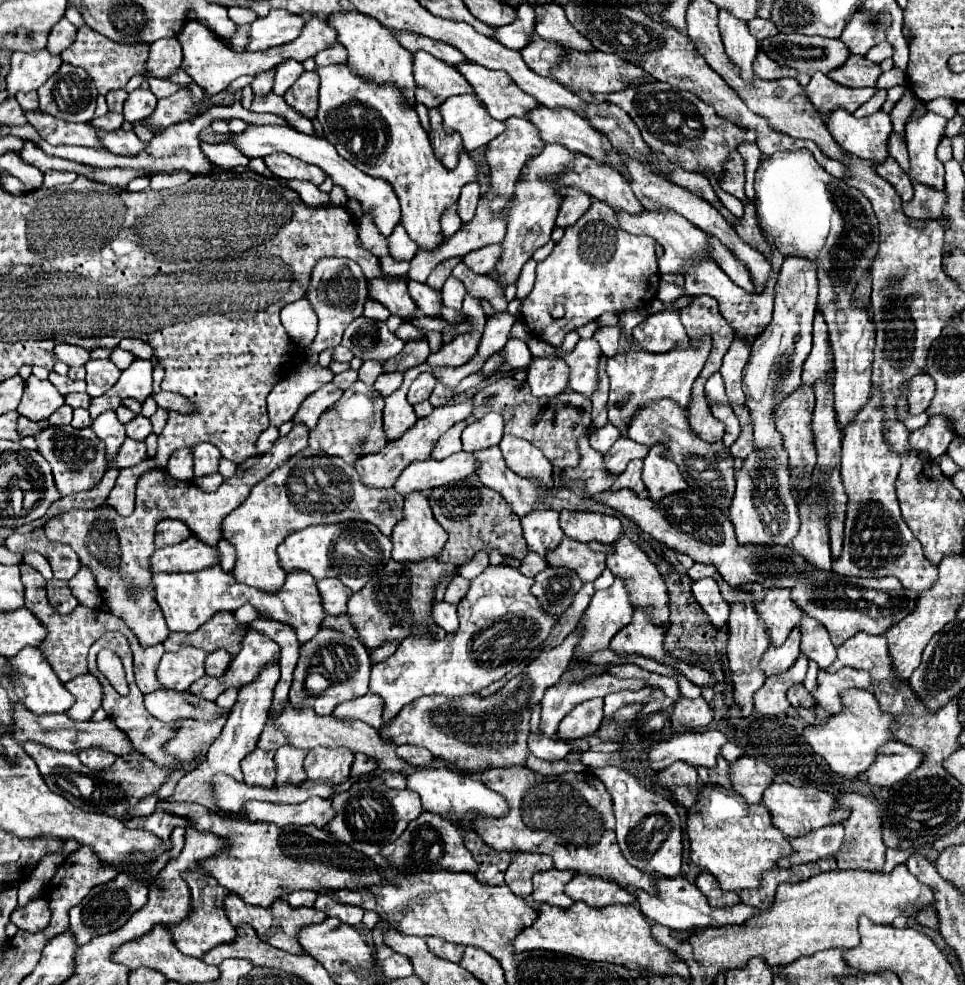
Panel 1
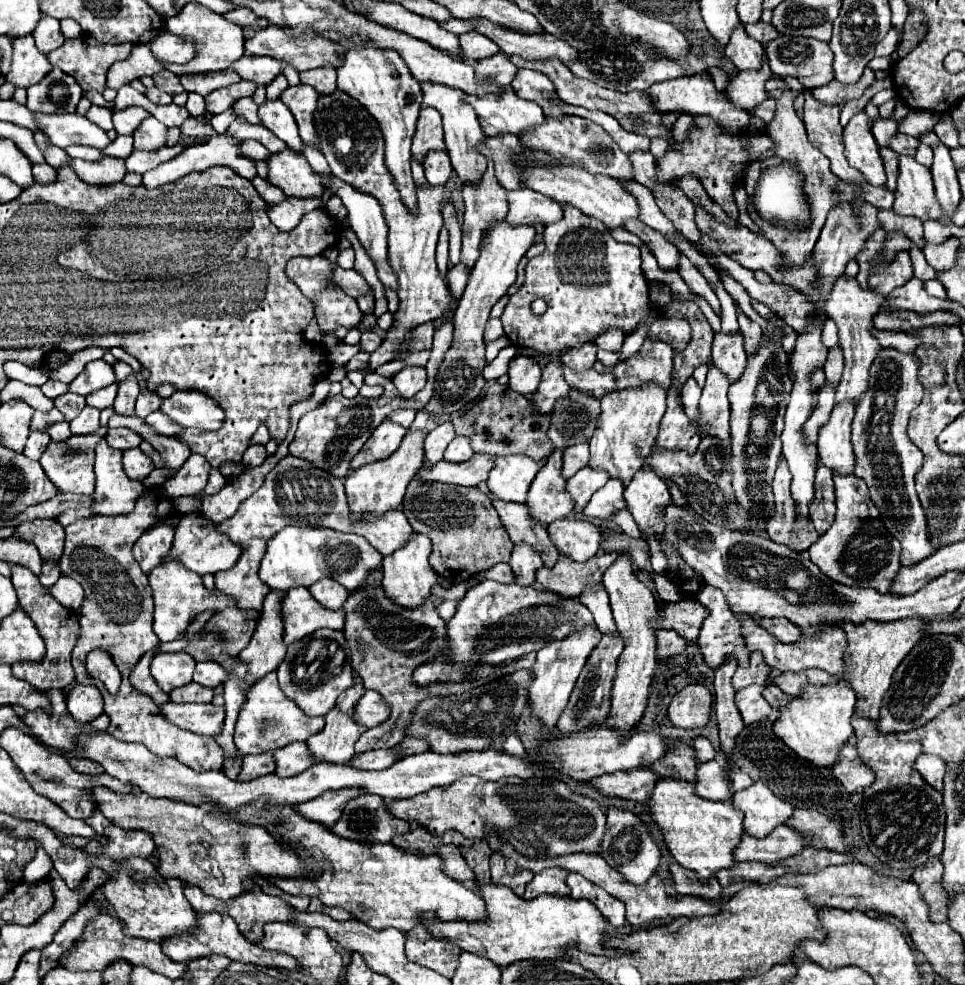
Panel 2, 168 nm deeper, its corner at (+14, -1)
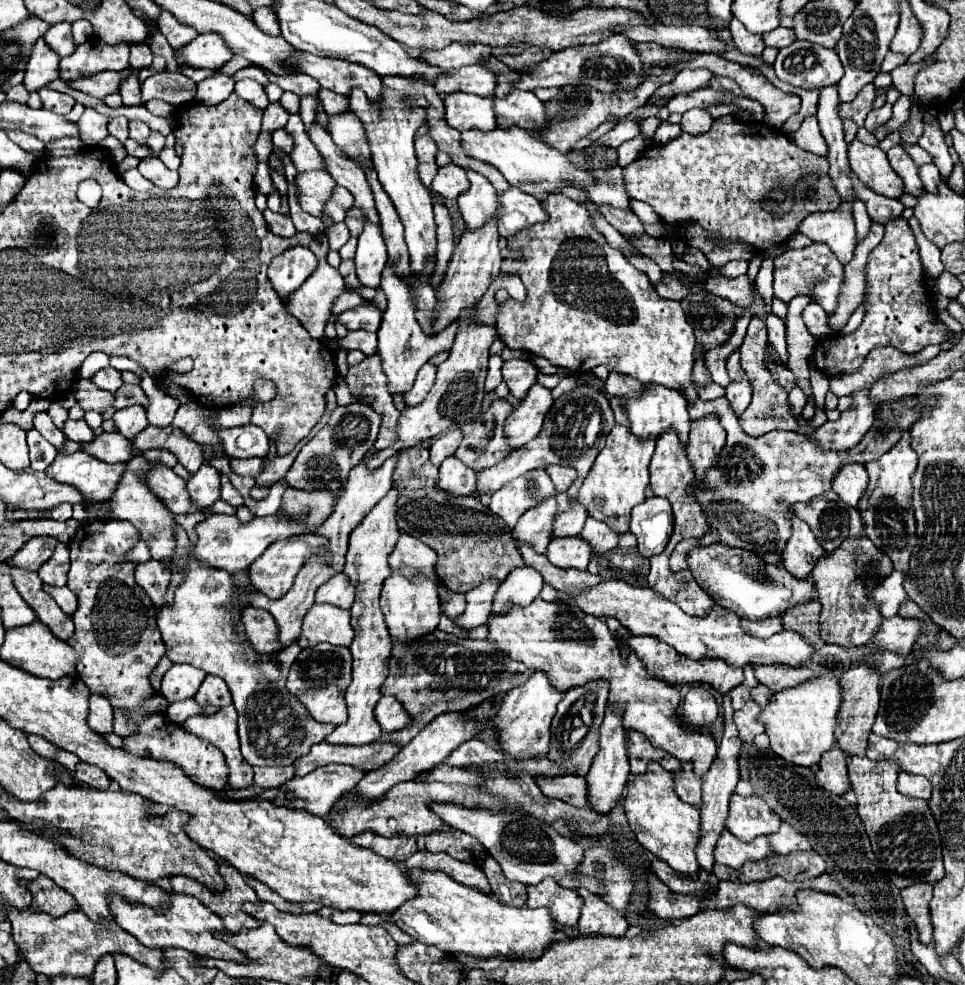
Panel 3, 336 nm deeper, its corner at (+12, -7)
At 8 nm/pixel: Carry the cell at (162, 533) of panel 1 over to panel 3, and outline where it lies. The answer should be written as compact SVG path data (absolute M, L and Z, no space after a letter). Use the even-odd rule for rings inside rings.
M150 558L144 564L136 566L136 582L146 590L146 594L152 598L152 602L156 606L164 604L164 594L170 582L170 570L166 564L162 564L160 560Z

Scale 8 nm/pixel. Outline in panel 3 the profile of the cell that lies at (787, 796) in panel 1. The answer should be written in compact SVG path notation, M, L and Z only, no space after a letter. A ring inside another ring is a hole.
M732 794L726 828L736 838L752 840L762 834L772 834L780 828L780 824L782 824L782 818L776 816L760 796L752 794L744 798L744 796Z

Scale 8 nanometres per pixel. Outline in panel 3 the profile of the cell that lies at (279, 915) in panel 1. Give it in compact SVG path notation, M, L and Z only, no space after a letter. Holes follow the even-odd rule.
M220 864L220 874L226 880L226 890L222 894L214 894L204 884L194 882L184 876L170 878L170 884L176 894L194 896L206 908L210 908L214 914L218 914L224 920L224 926L228 932L240 932L242 928L258 928L262 922L258 918L252 918L250 914L242 912L244 902L260 904L256 892L244 882L242 874L232 866Z

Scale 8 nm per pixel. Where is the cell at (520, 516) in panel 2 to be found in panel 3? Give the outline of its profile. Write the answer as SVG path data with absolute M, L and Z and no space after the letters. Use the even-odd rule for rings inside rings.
M518 542L518 550L520 550L526 566L536 568L542 574L546 584L550 584L552 588L556 588L564 594L578 594L582 588L600 582L600 576L590 574L588 570L558 568L558 566L550 564L548 558L544 554L536 554L536 550L532 550L532 546L528 546L528 542Z

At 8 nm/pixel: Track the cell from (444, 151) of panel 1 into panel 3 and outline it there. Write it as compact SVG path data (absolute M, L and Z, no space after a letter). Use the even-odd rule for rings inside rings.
M450 162L450 164L438 168L438 174L430 188L434 192L438 192L440 196L444 196L446 200L452 200L452 198L458 198L464 190L468 190L468 184L470 182L466 178L464 168Z

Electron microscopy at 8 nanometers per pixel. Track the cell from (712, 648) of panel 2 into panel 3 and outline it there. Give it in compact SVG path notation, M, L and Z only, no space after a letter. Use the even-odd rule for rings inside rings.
M614 626L610 630L616 630L616 634L624 636L628 640L628 644L634 648L638 660L644 664L644 668L648 670L648 674L652 674L654 678L660 678L668 684L682 684L682 682L704 682L710 684L712 688L716 688L718 692L728 692L734 686L738 686L744 680L744 672L742 668L734 668L728 666L722 658L700 658L700 660L690 660L688 656L678 654L676 650L672 650L672 646L660 642L658 638L652 636L632 636L628 630L624 630L622 626Z

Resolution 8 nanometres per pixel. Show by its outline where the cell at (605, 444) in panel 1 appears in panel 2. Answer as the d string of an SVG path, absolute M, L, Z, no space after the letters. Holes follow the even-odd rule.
M588 442L570 446L564 450L562 454L562 476L568 480L570 476L574 476L574 472L578 472L580 468L586 466L590 454L588 454Z

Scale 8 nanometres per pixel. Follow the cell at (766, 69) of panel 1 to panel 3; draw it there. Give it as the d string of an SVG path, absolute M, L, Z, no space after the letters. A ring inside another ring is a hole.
M736 18L730 22L730 34L732 34L732 40L736 44L736 48L742 52L742 54L748 54L748 56L760 56L762 50L766 48L764 42L762 42L762 36L760 34L750 34L742 22L738 22Z

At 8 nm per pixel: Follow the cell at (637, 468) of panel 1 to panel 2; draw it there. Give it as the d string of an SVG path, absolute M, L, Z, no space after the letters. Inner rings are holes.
M608 480L600 490L594 492L594 496L584 508L584 514L598 520L610 520L614 512L626 506L622 492L624 492L624 486L620 480Z

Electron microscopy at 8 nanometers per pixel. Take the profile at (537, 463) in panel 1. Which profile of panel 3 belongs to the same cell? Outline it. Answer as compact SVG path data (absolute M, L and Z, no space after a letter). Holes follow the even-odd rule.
M536 468L504 484L500 490L496 490L490 498L490 510L500 518L504 518L504 522L510 528L514 528L514 524L528 508L538 506L554 492L556 490L548 472L542 468Z

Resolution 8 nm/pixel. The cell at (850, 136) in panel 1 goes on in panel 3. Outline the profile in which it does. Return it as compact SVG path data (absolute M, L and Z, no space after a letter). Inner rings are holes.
M856 138L848 146L848 160L854 174L872 192L888 196L888 198L898 198L902 194L904 184L900 178L896 178L896 172L890 168L886 154L878 146L862 144Z

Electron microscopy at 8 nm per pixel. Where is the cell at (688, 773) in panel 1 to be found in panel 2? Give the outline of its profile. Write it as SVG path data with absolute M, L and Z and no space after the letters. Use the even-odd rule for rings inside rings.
M636 768L630 772L614 772L588 780L590 786L598 788L608 798L622 798L632 802L648 802L658 776L648 768Z

